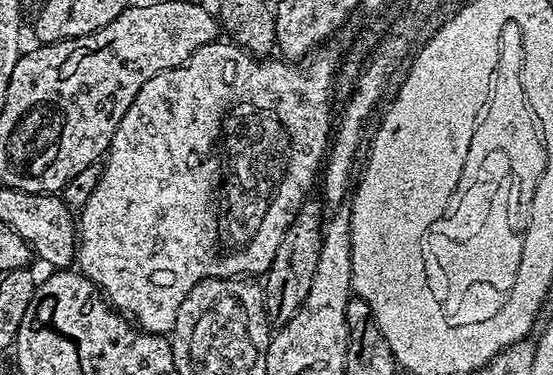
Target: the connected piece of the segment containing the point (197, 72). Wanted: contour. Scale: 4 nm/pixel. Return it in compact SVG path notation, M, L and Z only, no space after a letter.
M213 42L202 46L185 64L177 68L171 68L165 72L159 72L157 76L150 78L150 82L146 82L146 86L142 86L142 90L138 90L138 98L134 98L134 102L130 102L130 110L126 110L126 118L122 118L122 122L118 122L118 130L114 130L114 138L110 142L108 151L102 160L98 186L94 186L94 194L90 194L90 198L86 201L86 206L79 209L78 212L78 239L76 242L75 267L81 276L84 276L87 280L94 281L97 288L104 293L104 299L107 300L117 312L131 318L145 332L155 332L157 334L171 333L174 322L178 318L178 306L182 306L186 294L190 294L190 290L194 290L194 286L198 286L198 282L202 282L203 280L256 278L261 274L267 273L270 262L274 262L274 254L278 254L278 245L282 243L282 234L286 234L286 226L290 226L290 222L294 222L298 210L303 206L309 193L311 193L308 191L311 190L312 183L315 185L318 177L321 175L322 165L330 143L330 135L334 130L334 108L332 112L332 104L334 105L334 85L338 71L338 59L336 60L335 50L328 48L332 46L321 47L319 51L309 55L303 63L299 64L289 62L283 58L261 58L252 55L250 52L245 52L244 49L239 48L237 44L231 42L220 43L221 42Z

